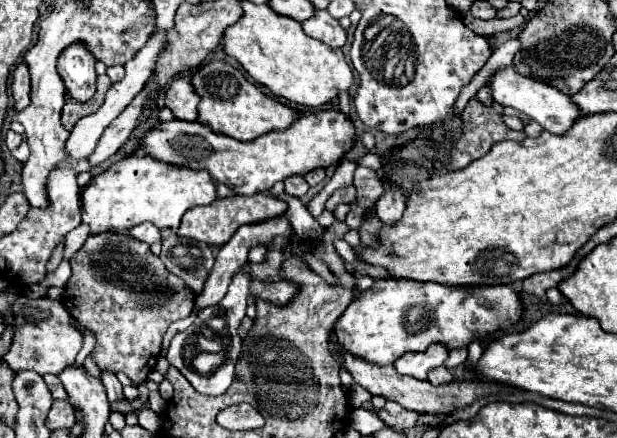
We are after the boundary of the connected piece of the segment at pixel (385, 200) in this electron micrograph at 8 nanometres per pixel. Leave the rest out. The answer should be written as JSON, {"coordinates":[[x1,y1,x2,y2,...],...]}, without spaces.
{"coordinates":[[395,185,387,187,387,191,375,203,375,213,381,219,381,223,385,223,385,225,397,223,403,217,403,211,405,211,405,197,401,195,399,187,395,187]]}

